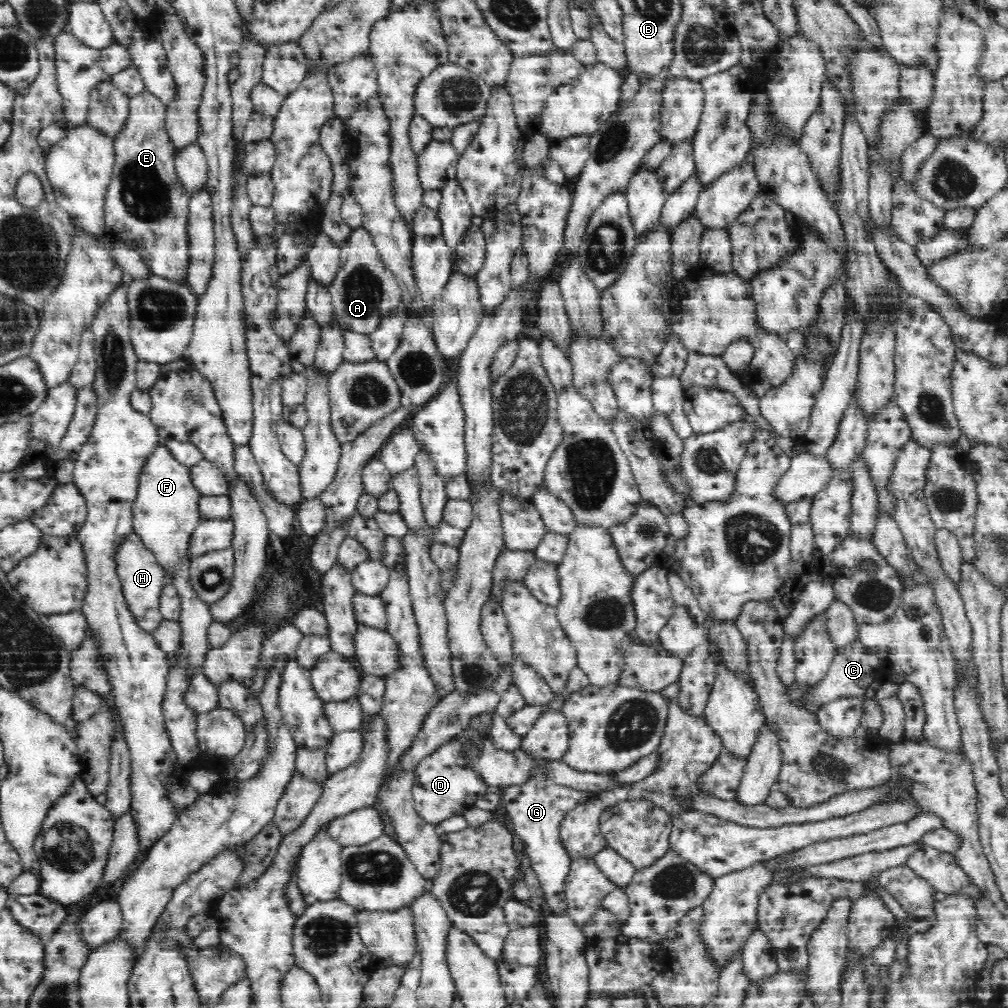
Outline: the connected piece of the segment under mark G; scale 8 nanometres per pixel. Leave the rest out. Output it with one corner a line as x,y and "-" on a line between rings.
534,758
536,760
536,771
538,771
538,774
535,775
535,779
528,780
527,784
524,784
523,787
509,787
504,790
504,793
502,793
502,802
505,802
504,808
506,808
506,812
508,812
508,816
512,819
512,828
514,828
514,834
520,838
521,842
524,843
524,850
526,851
526,855
528,855
528,858
530,859
530,864
532,865
532,870
534,871
534,874
538,877
538,880
540,881
539,890
543,891
543,897
545,898
545,906
543,908
543,914
549,914
549,912
555,912
556,914
566,914
567,912
567,904
565,899
565,880
569,873
570,864
572,863
572,859
569,858
569,854
565,851
565,848
563,847
563,844
561,844
559,830
560,825
562,824
562,821
564,820
564,817
566,816
567,812
570,812
570,810
573,810
576,806
579,806
580,804
588,802
588,800
591,800
596,794
594,794
592,791
589,790
573,790
573,788
567,788
567,787
560,787
559,784
552,783
549,779
544,779
543,775
540,775
540,768
544,768
544,765
550,761
546,760
545,758

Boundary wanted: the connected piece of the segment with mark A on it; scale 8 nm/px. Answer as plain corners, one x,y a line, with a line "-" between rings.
363,227
354,228
350,236
340,242
341,269
327,285
336,322
343,330
357,334
372,334
380,328
396,306
403,302
403,292
388,267
379,259
378,249
370,233

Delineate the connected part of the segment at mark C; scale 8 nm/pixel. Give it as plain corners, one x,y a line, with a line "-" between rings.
859,640
837,648
836,657
829,667
826,677
809,690
805,709
812,714
816,714
824,704
828,704
832,700
838,700
838,698
844,698
844,696
848,698
865,696
870,684
876,680
875,672
880,666
880,659
876,655
870,655
868,648
865,648

